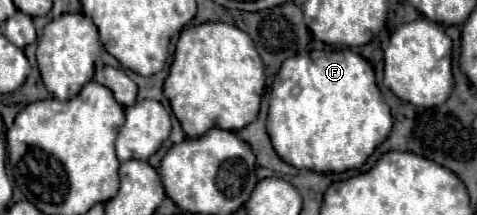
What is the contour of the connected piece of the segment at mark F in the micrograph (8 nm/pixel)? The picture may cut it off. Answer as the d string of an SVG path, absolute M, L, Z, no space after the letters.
M313 50L285 60L273 80L267 132L277 154L295 168L345 172L359 168L391 132L391 112L375 82L373 66L353 50Z

